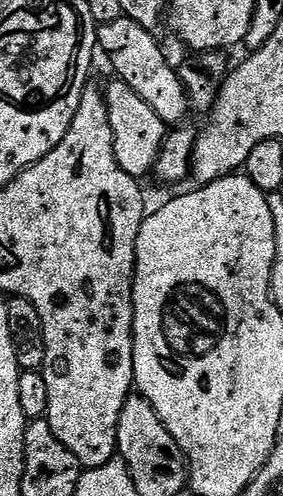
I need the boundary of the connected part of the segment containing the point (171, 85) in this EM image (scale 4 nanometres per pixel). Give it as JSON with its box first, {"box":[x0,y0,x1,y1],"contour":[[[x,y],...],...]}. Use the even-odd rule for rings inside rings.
{"box":[97,17,191,128],"contour":[[[122,17],[111,24],[103,24],[97,28],[97,45],[100,53],[109,57],[113,70],[120,81],[126,82],[147,104],[159,115],[166,127],[177,128],[191,111],[191,99],[188,90],[181,82],[181,75],[176,65],[169,63],[167,55],[161,51],[157,43],[158,35],[152,30],[143,28],[143,24],[135,24],[135,20]]]}

